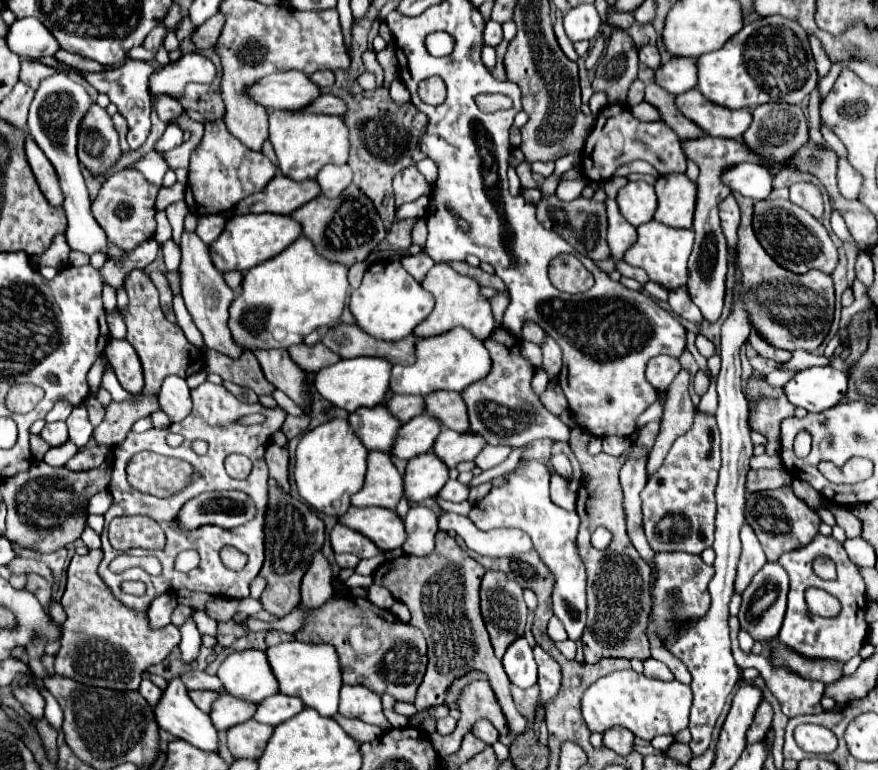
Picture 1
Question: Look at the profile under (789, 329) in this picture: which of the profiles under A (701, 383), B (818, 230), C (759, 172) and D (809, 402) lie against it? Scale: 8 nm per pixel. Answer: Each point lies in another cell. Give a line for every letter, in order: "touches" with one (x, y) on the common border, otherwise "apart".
A: apart
B: touches (772, 257)
C: touches (744, 195)
D: apart

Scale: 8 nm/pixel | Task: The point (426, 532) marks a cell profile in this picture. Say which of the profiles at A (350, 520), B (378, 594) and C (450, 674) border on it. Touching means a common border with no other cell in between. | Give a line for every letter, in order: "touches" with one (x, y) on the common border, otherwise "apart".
A: touches (406, 533)
B: apart
C: touches (427, 553)

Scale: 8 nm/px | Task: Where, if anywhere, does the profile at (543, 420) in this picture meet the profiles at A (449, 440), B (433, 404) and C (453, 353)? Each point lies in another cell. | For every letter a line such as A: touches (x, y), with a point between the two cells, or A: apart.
A: touches (479, 435)
B: touches (467, 410)
C: touches (487, 373)

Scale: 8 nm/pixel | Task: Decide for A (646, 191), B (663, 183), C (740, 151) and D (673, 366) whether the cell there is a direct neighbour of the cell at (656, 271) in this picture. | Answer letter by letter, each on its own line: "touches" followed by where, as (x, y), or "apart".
A: touches (644, 223)
B: touches (670, 226)
C: touches (689, 255)
D: apart

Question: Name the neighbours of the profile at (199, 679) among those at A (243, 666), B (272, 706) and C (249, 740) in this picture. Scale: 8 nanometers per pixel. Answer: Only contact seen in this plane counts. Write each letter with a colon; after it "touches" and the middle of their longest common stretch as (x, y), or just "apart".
A: touches (220, 681)
B: apart
C: apart

